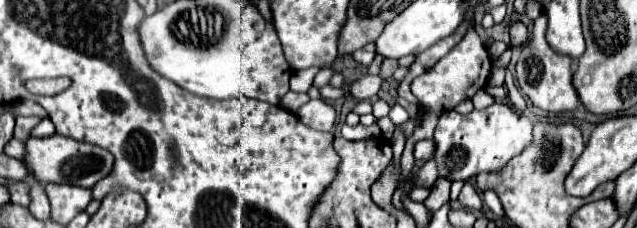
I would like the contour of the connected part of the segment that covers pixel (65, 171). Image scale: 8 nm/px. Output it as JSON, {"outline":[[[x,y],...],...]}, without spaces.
{"outline":[[[50,135],[46,139],[28,139],[24,143],[26,155],[22,161],[30,167],[30,171],[40,177],[40,181],[46,183],[68,183],[68,185],[78,185],[92,189],[102,177],[106,177],[112,169],[114,157],[96,145],[88,145],[64,135]]]}

